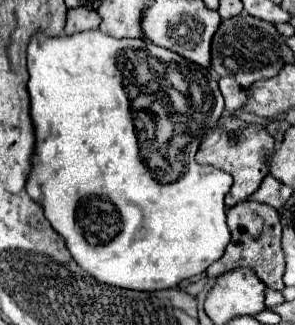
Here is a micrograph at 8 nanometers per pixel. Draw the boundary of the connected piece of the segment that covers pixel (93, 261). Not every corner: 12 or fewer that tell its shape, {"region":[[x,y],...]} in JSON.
{"region":[[128,39],[27,47],[26,191],[74,261],[178,287],[230,243],[232,177],[165,184],[118,77]]}

